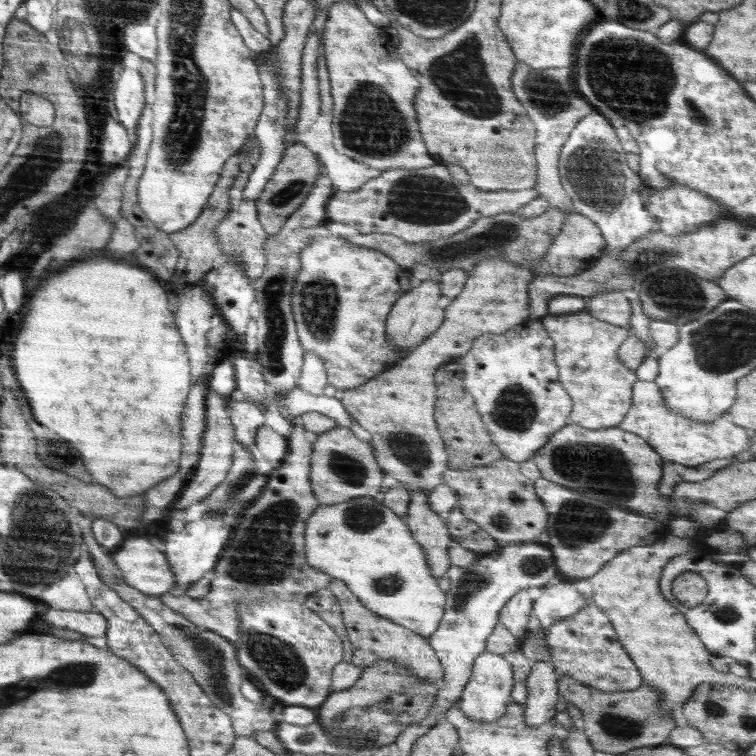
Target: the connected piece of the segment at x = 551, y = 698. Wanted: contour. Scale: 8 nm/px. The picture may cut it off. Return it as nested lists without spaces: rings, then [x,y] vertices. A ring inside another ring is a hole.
[[[533,662],[531,672],[526,679],[528,698],[523,706],[525,728],[538,728],[548,723],[555,714],[555,704],[559,699],[557,674],[551,662]]]

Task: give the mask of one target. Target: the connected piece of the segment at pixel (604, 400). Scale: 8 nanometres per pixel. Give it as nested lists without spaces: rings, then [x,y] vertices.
[[[587,311],[571,315],[546,315],[540,318],[555,346],[555,363],[558,365],[559,382],[572,400],[569,424],[578,424],[590,430],[617,426],[631,408],[633,385],[637,382],[634,371],[618,359],[618,348],[629,337],[629,331],[614,324],[598,320]]]

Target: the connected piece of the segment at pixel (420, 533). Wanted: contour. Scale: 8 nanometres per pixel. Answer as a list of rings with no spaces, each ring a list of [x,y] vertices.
[[[414,490],[410,494],[404,522],[410,528],[416,544],[420,544],[422,552],[426,554],[426,562],[432,576],[440,578],[445,576],[445,572],[451,566],[448,553],[454,541],[446,526],[446,516],[435,514],[428,507],[428,494],[430,492],[422,490]]]

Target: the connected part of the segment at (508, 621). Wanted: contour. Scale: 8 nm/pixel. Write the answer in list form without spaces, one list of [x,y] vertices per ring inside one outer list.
[[[520,590],[514,594],[506,606],[499,612],[499,623],[510,630],[510,634],[520,643],[525,640],[528,632],[528,616],[533,607],[533,600],[527,590]]]

